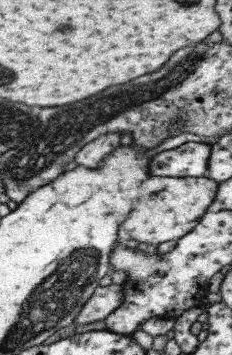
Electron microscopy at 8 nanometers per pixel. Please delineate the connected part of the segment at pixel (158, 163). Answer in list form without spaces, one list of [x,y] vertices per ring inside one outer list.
[[[188,141],[176,148],[154,154],[148,175],[154,177],[200,177],[206,175],[210,153],[208,144]]]

